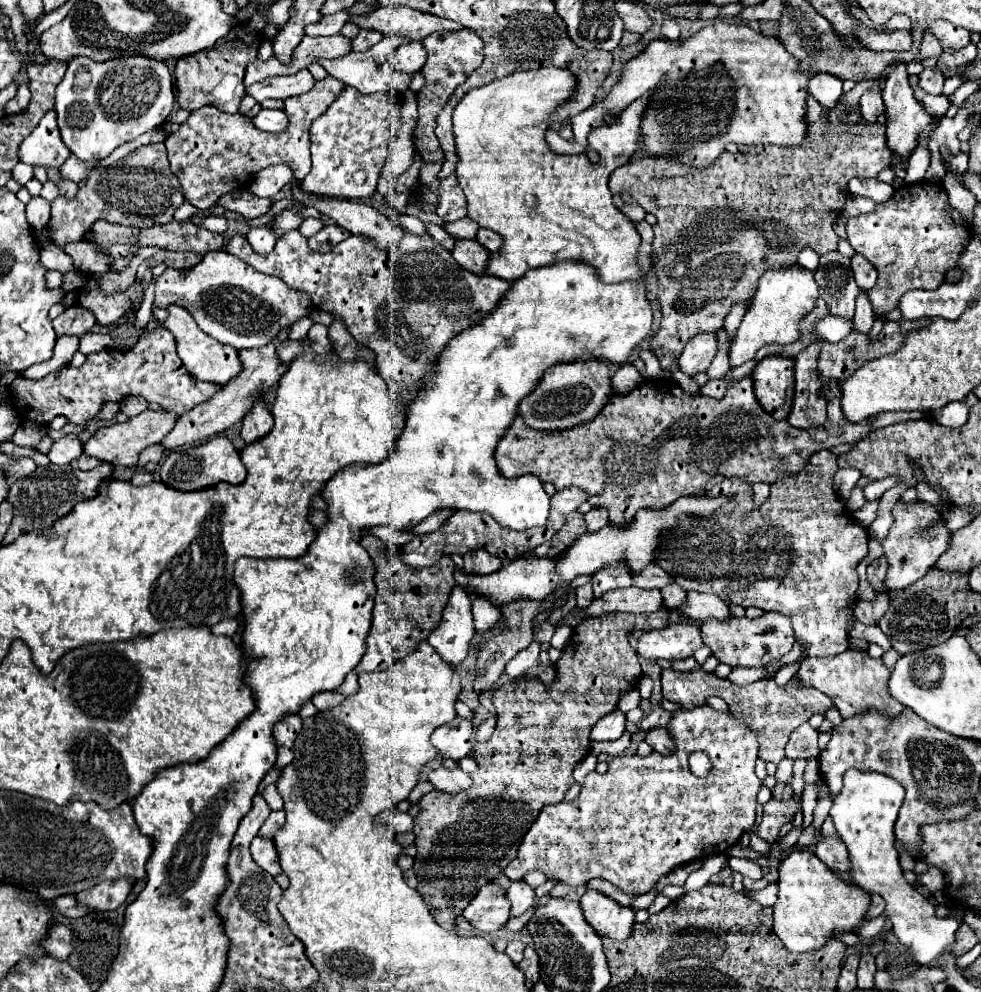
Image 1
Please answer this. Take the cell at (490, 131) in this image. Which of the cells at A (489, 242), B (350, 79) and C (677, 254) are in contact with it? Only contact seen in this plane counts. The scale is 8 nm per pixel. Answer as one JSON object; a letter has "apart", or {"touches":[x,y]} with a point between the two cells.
{"A":{"touches":[496,233]},"B":"apart","C":{"touches":[617,168]}}

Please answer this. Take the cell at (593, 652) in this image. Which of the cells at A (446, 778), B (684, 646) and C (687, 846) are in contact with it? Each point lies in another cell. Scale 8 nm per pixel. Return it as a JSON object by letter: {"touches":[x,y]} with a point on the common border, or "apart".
{"A":{"touches":[458,792]},"B":{"touches":[654,628]},"C":{"touches":[528,830]}}

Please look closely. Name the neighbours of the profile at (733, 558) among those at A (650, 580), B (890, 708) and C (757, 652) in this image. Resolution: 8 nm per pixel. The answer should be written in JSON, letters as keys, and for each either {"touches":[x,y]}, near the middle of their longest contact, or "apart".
{"A":{"touches":[665,570]},"B":{"touches":[827,656]},"C":{"touches":[788,619]}}

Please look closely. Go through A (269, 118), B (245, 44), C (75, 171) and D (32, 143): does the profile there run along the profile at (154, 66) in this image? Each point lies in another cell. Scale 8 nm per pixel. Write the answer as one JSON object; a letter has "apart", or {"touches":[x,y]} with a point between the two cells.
{"A":"apart","B":{"touches":[173,88]},"C":{"touches":[83,160]},"D":{"touches":[59,133]}}

